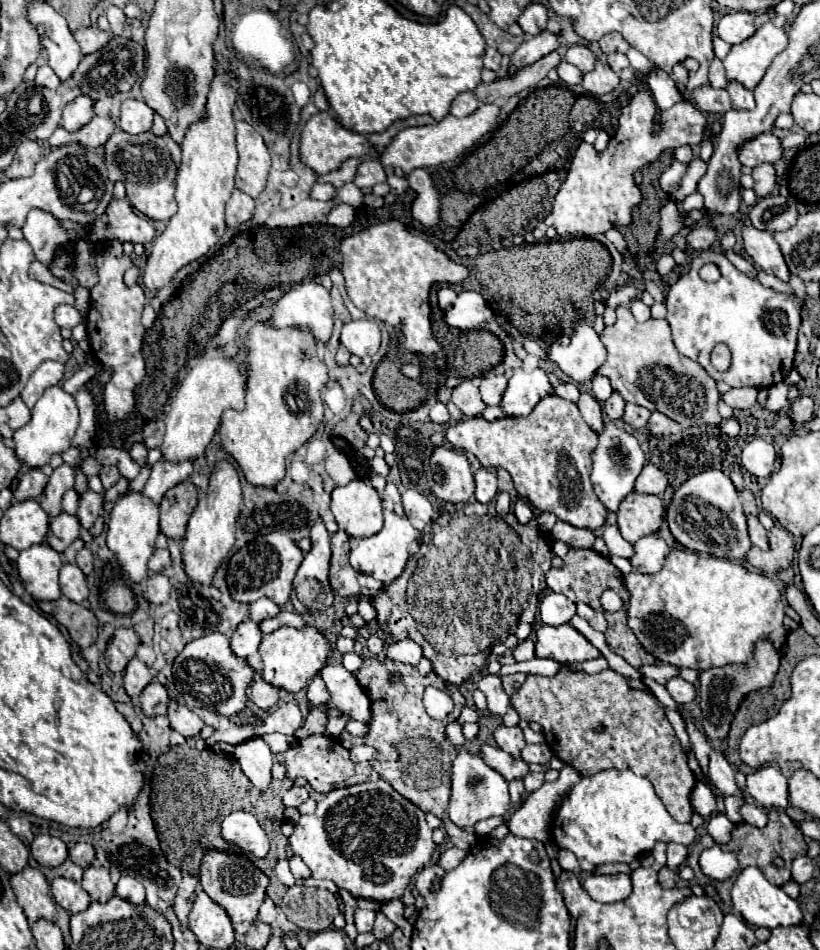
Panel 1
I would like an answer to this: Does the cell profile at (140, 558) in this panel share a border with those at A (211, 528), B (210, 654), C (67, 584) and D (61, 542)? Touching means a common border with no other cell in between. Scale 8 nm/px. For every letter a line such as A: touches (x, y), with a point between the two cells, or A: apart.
A: apart
B: apart
C: apart
D: apart

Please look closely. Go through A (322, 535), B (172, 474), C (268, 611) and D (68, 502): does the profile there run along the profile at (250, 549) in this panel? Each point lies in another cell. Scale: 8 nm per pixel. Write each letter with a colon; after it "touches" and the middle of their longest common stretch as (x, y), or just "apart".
A: touches (299, 565)
B: apart
C: touches (269, 599)
D: apart

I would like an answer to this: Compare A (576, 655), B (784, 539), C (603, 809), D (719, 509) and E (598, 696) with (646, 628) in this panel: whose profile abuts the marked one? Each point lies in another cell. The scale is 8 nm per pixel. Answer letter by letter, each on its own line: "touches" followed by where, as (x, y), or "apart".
A: apart
B: touches (756, 570)
C: apart
D: touches (711, 555)
E: apart

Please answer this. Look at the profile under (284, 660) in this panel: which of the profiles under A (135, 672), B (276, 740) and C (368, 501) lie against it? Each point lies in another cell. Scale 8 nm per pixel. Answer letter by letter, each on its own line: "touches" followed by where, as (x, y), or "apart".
A: apart
B: apart
C: apart

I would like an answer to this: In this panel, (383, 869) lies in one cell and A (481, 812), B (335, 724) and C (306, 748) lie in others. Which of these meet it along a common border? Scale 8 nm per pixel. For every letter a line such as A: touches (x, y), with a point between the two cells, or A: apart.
A: apart
B: apart
C: touches (347, 787)

